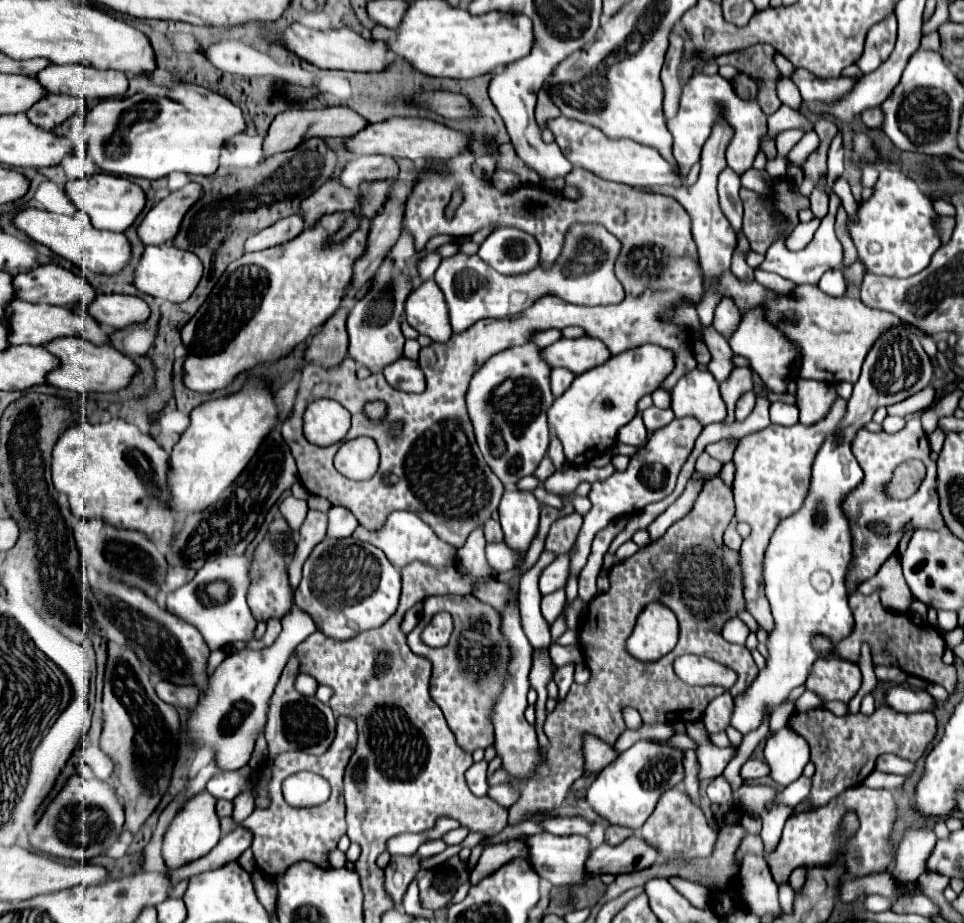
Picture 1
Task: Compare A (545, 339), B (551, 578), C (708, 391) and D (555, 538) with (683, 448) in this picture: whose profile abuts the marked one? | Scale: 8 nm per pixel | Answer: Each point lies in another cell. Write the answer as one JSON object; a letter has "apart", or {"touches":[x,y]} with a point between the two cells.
{"A":"apart","B":{"touches":[569,561]},"C":{"touches":[692,417]},"D":{"touches":[579,531]}}

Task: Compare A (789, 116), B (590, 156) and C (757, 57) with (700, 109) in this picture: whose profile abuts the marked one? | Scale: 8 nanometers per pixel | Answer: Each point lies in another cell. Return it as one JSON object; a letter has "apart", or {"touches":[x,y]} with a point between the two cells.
{"A":{"touches":[766,124]},"B":{"touches":[678,176]},"C":{"touches":[761,107]}}

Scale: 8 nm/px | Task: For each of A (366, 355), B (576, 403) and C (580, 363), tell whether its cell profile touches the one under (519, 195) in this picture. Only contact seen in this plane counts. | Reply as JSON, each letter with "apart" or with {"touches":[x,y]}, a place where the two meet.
{"A":{"touches":[352,359]},"B":{"touches":[655,344]},"C":{"touches":[600,341]}}

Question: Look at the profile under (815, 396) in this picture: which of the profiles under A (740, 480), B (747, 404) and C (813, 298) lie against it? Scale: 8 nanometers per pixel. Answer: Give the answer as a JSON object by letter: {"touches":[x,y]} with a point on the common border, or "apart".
{"A":{"touches":[822,418]},"B":"apart","C":{"touches":[816,380]}}

